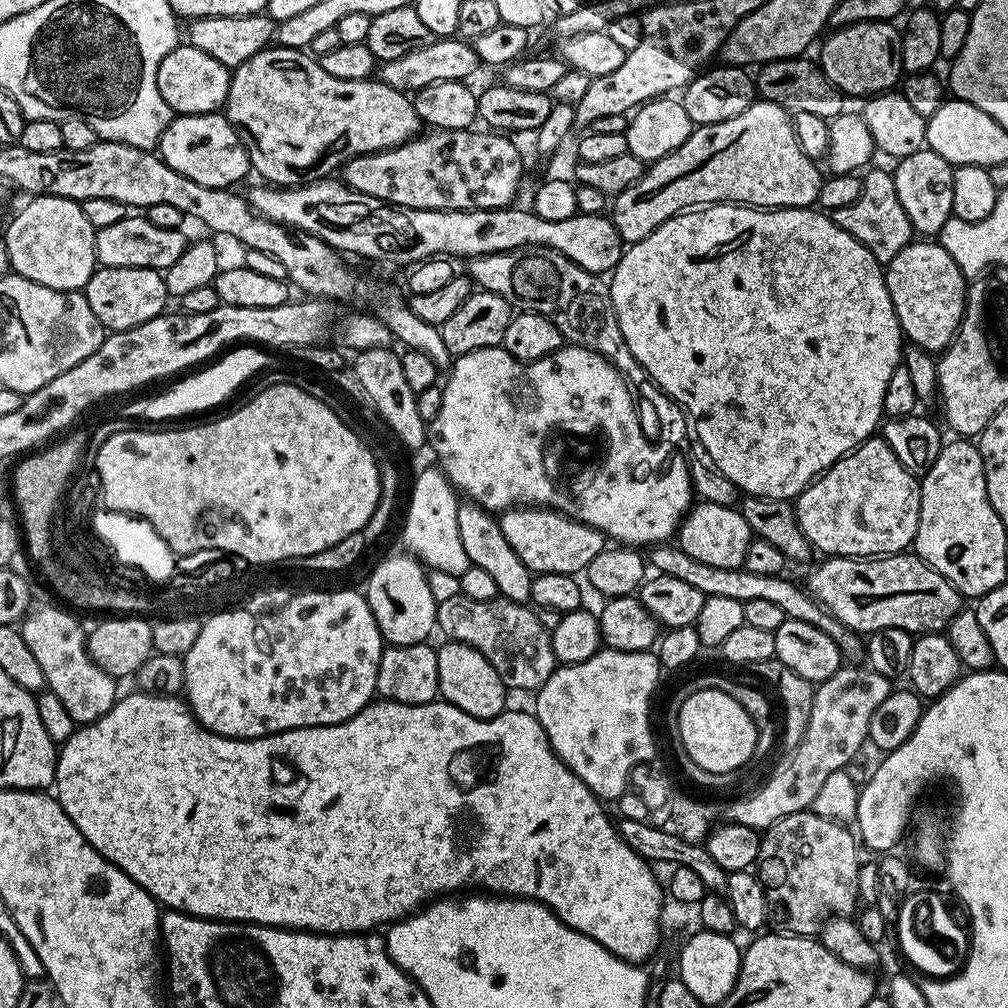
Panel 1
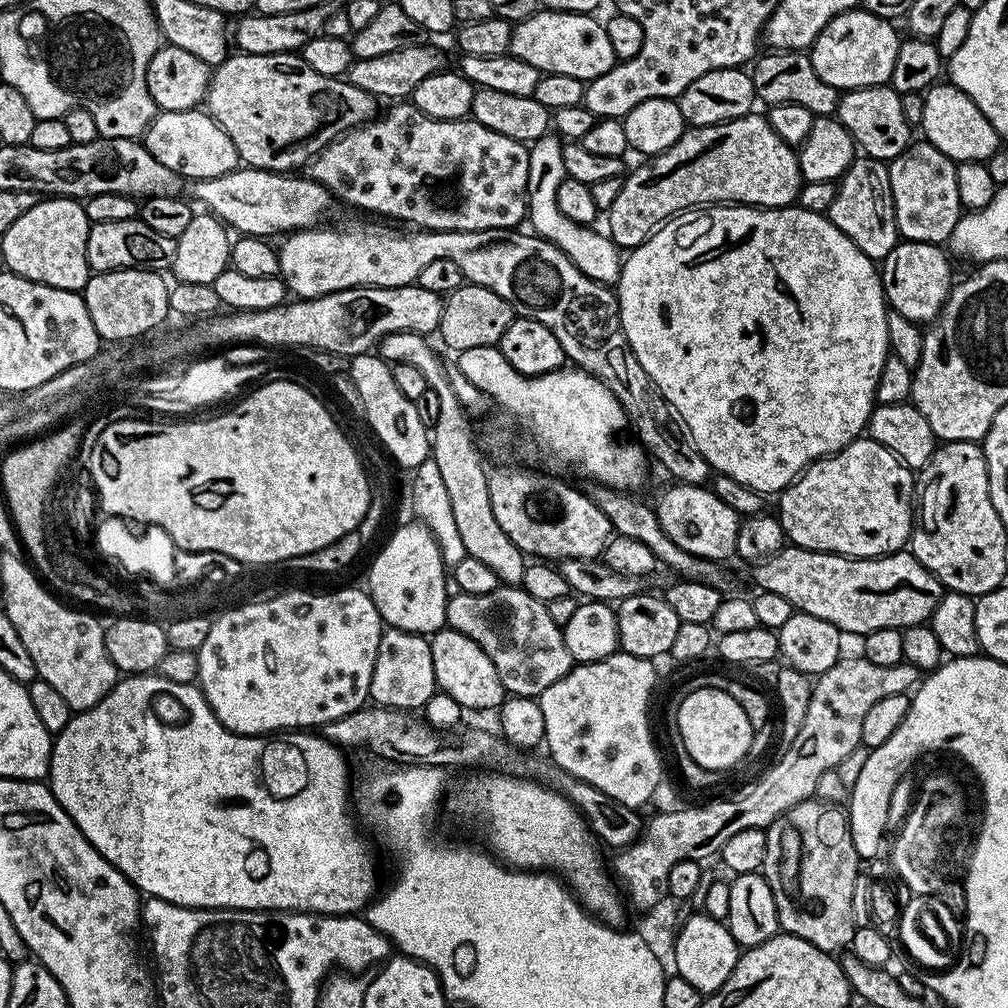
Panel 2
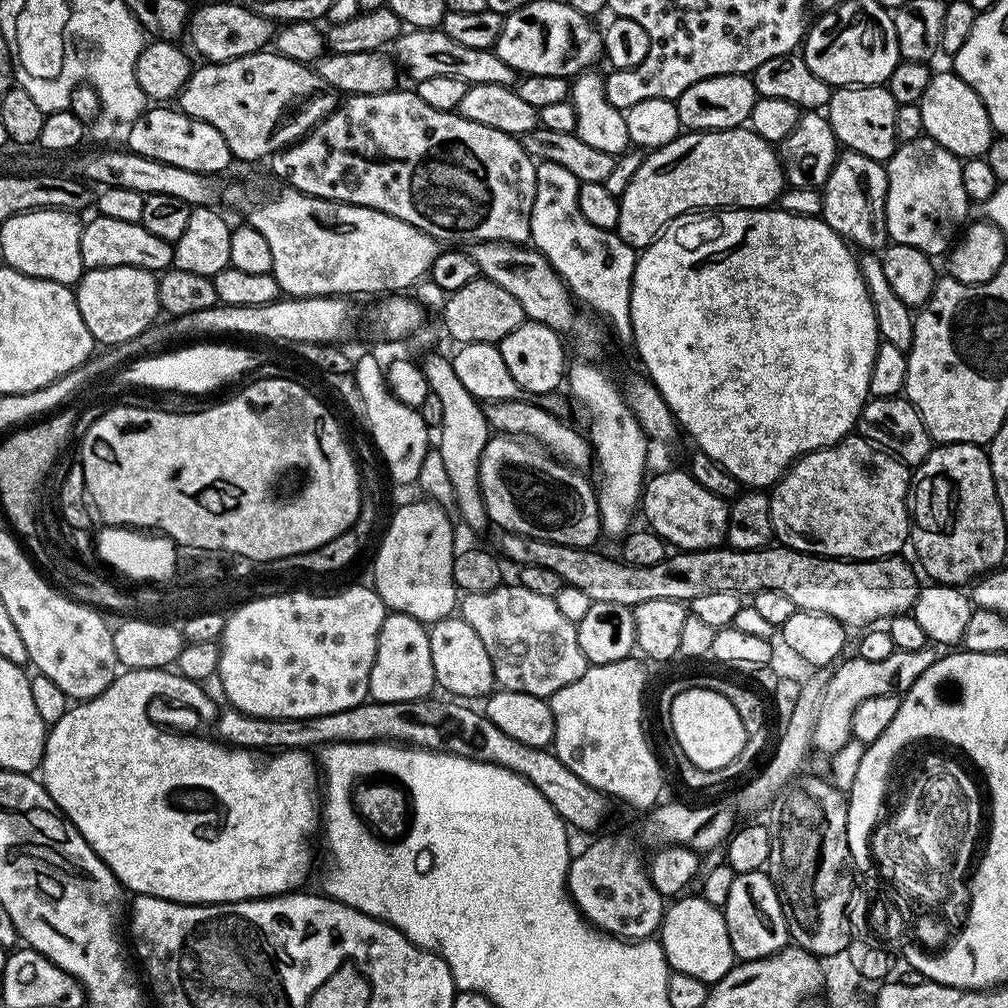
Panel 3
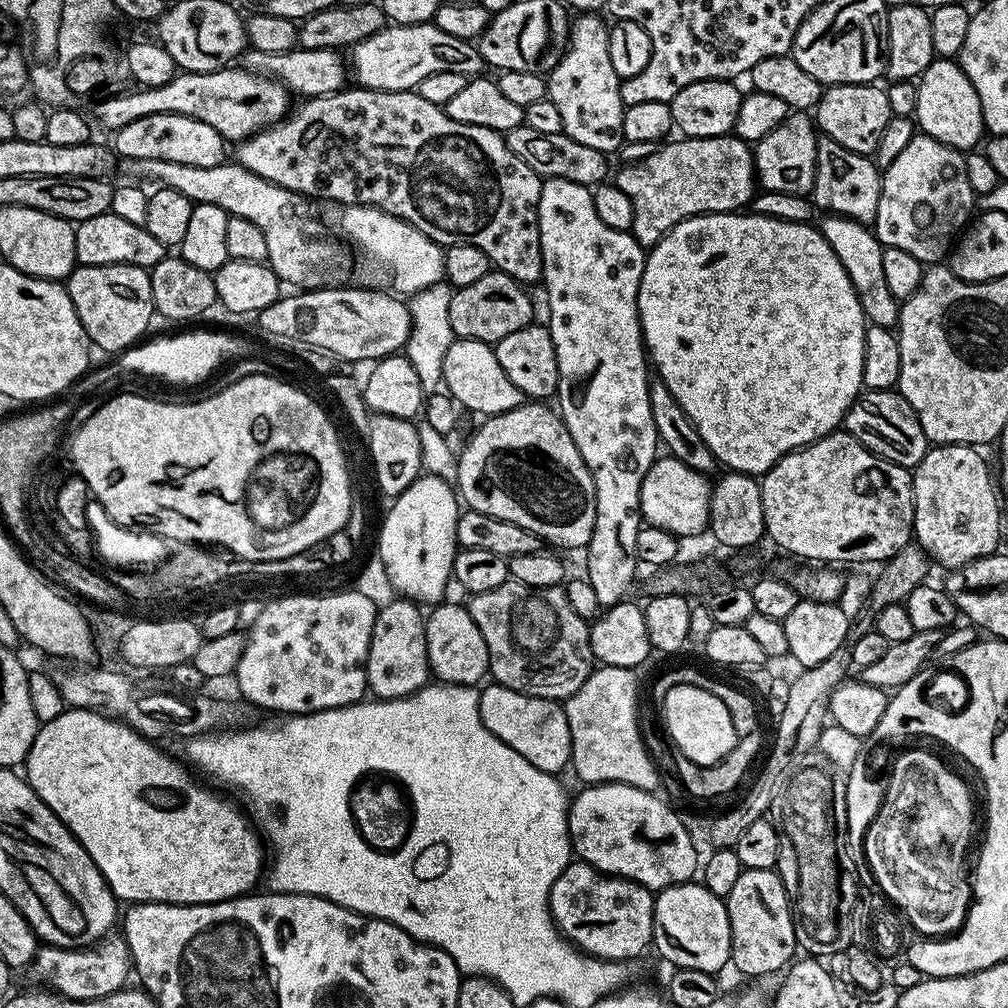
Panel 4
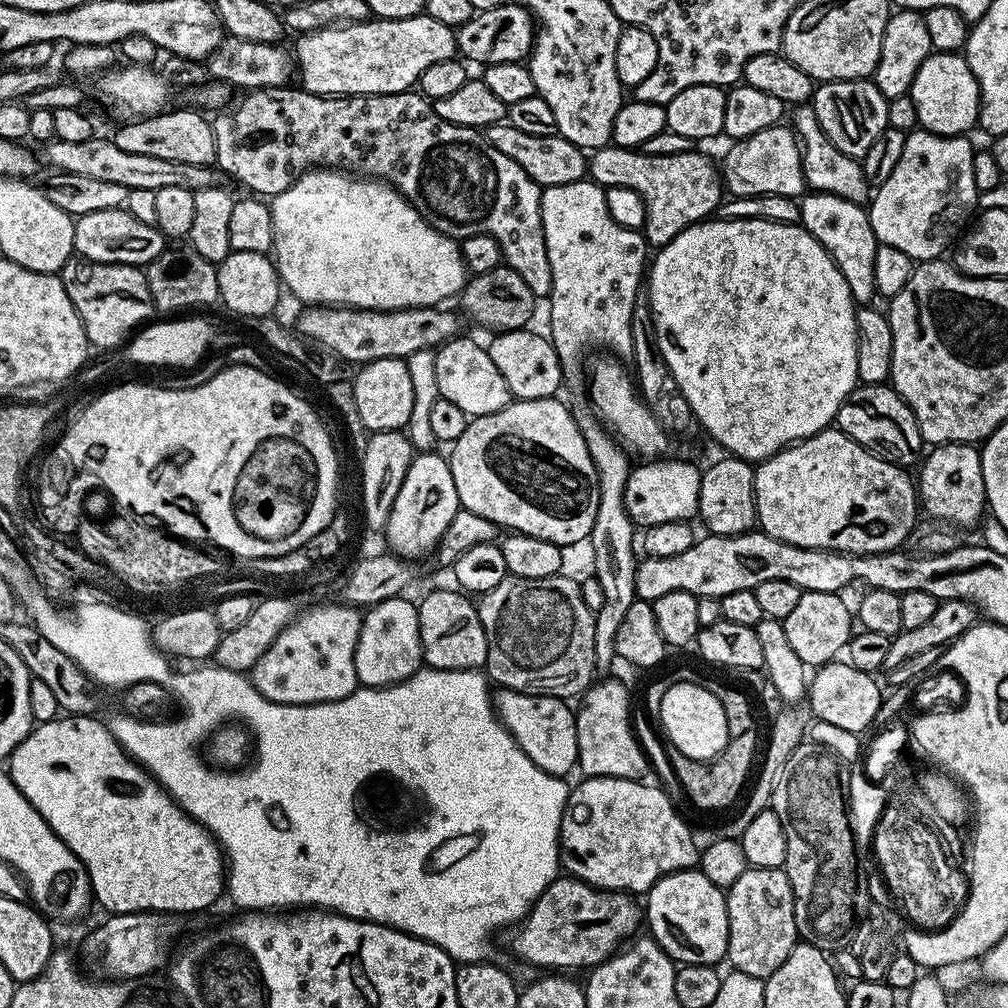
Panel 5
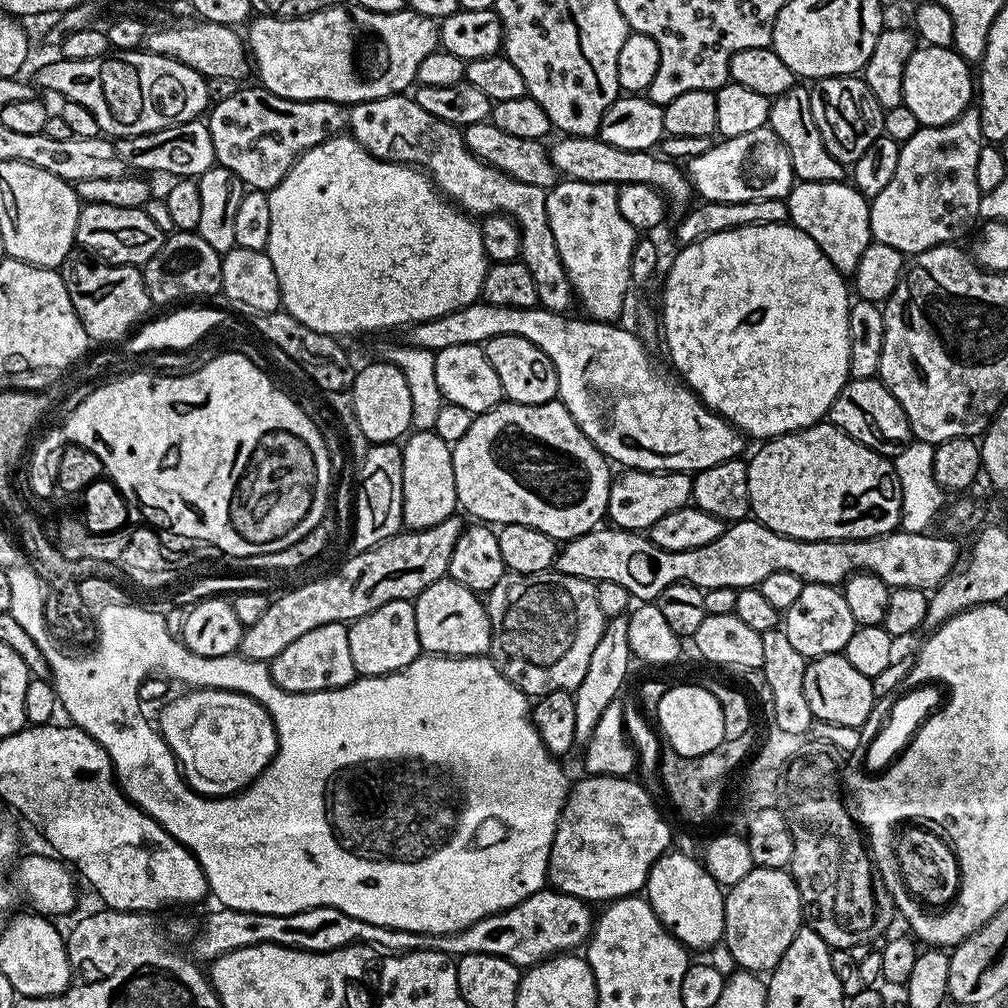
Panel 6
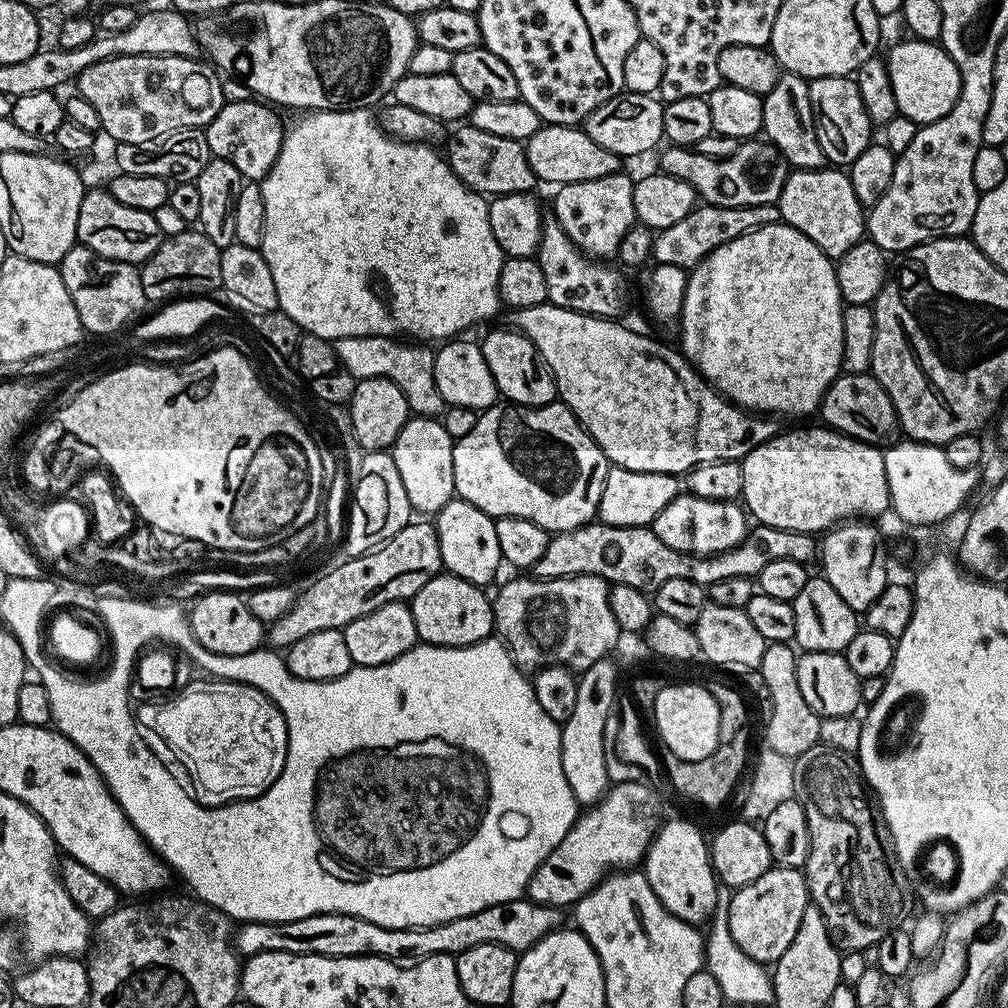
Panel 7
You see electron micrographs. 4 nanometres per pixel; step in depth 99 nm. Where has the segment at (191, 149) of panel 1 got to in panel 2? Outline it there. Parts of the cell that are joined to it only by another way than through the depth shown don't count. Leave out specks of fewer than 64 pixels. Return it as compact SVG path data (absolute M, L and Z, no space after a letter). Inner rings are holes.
M191 108L181 112L160 112L152 119L152 125L144 131L142 143L162 166L170 166L188 182L218 178L241 167L242 161L230 134L207 111Z

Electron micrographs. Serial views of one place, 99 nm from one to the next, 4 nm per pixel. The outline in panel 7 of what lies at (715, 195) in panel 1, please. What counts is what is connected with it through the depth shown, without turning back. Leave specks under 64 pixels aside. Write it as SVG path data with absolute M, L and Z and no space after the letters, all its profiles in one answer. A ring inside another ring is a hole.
M544 124L538 134L526 141L524 149L537 181L544 183L545 180L551 186L606 178L622 168L621 156L606 150L606 146L598 146L598 142L594 142L594 138L590 138L583 127L570 124Z

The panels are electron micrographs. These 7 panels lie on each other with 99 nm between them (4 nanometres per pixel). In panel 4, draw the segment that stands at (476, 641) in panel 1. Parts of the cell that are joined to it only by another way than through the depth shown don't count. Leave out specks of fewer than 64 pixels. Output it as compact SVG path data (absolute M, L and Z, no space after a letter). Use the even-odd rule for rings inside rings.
M509 579L494 590L477 592L467 601L482 638L486 638L488 670L496 684L522 694L565 701L594 670L589 621L578 618L563 587L531 588Z

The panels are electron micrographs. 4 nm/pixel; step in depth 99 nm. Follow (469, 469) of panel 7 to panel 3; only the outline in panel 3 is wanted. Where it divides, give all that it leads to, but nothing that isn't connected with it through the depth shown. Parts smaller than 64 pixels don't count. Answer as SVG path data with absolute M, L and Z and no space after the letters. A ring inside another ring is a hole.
M503 434L493 435L482 450L480 489L488 519L493 525L497 524L497 529L579 548L592 548L595 540L601 539L600 507L596 501L597 489L593 481L591 484L584 474L561 464L536 442Z

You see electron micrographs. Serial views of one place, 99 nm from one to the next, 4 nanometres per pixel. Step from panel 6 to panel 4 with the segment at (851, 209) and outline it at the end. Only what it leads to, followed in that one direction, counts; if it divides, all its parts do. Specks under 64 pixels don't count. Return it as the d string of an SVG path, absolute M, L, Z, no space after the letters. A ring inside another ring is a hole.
M825 215L825 220L818 224L820 233L830 242L830 250L838 254L838 262L846 270L854 290L858 294L858 302L864 311L864 319L874 326L886 326L895 329L900 323L901 301L890 294L890 286L886 283L886 273L882 267L882 254L885 247L881 244L875 231L867 224L859 224L845 216Z

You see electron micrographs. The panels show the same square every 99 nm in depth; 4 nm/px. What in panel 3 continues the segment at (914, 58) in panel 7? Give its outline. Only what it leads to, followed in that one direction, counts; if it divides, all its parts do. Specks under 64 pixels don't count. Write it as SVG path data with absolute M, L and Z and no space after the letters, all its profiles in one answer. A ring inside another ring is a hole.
M938 71L931 77L925 94L919 101L922 110L922 122L927 135L936 140L946 150L950 150L961 158L980 158L988 151L994 139L994 129L986 114L986 106L982 106L982 98L958 78L955 71Z

